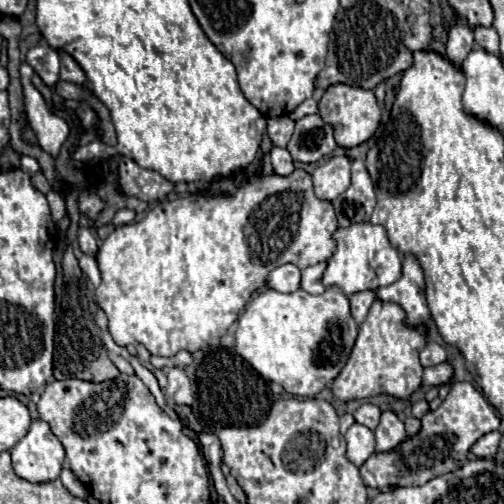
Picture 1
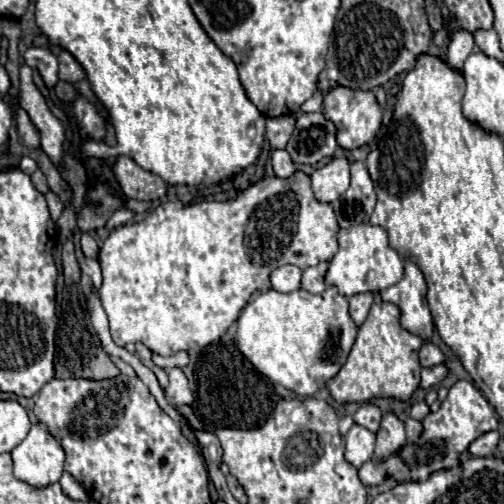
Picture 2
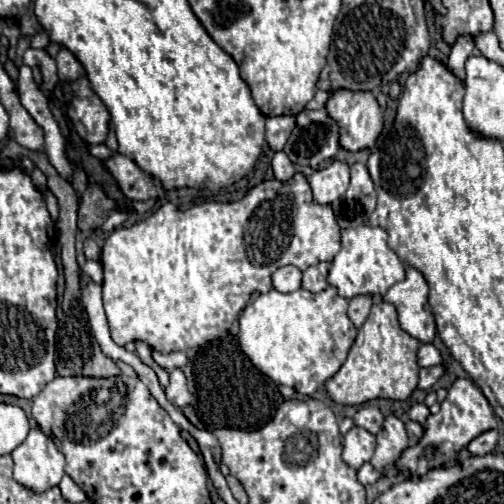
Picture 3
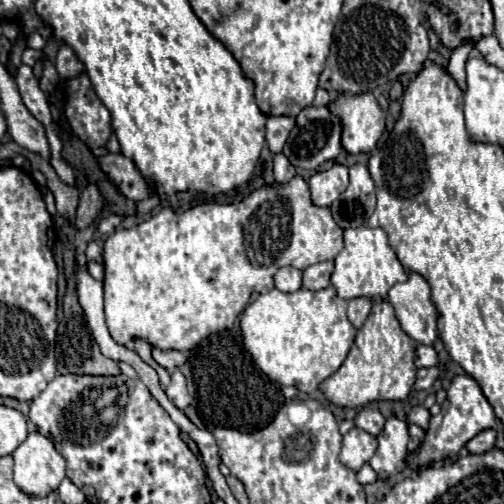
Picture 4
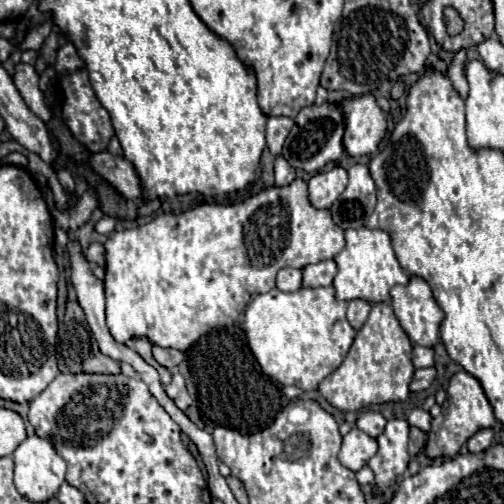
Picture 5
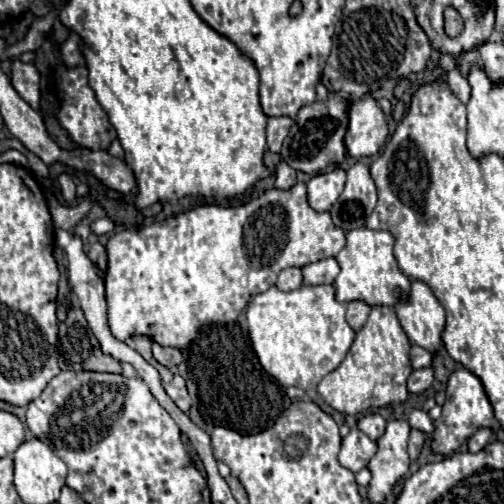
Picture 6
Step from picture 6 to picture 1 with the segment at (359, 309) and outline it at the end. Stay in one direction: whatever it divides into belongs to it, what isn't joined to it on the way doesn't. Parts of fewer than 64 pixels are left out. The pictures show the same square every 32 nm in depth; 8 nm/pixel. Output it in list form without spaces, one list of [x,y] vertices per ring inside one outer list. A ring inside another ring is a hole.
[[[370,290],[358,292],[358,294],[352,294],[352,296],[350,296],[350,312],[352,312],[352,316],[354,316],[354,320],[356,320],[358,324],[364,322],[366,314],[368,314],[368,308],[370,308],[370,304],[374,302],[374,298],[376,298],[376,294],[370,292]]]

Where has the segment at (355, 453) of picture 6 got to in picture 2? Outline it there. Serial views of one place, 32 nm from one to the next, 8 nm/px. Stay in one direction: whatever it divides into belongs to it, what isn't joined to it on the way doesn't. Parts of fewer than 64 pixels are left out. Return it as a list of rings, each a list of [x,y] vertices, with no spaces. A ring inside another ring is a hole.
[[[354,424],[348,434],[344,436],[346,442],[346,450],[344,450],[344,458],[346,462],[350,462],[352,466],[360,468],[366,460],[372,458],[374,454],[374,442],[376,436],[372,432],[368,432],[364,426]]]

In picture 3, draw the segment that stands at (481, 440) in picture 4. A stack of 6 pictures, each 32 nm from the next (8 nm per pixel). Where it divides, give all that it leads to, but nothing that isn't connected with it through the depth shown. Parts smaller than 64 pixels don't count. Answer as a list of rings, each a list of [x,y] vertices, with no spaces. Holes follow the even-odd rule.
[[[488,430],[488,432],[482,432],[480,436],[476,436],[466,448],[474,456],[484,456],[484,454],[488,454],[488,452],[492,452],[496,448],[496,442],[498,442],[498,432]]]

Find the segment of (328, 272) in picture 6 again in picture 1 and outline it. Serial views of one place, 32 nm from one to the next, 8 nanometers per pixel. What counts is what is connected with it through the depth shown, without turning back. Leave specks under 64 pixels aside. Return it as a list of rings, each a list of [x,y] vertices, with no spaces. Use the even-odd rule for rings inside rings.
[[[316,264],[306,270],[302,270],[302,288],[310,294],[322,294],[324,284],[322,284],[322,274],[324,274],[326,264]]]

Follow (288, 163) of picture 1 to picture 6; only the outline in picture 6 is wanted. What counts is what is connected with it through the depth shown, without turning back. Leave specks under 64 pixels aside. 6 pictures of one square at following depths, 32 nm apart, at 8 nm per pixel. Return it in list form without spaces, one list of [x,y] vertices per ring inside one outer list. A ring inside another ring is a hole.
[[[284,160],[276,168],[276,188],[290,190],[296,184],[296,170],[292,170]]]

